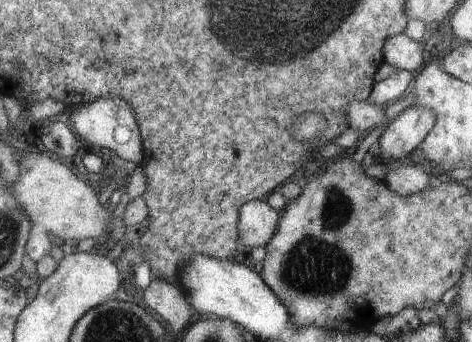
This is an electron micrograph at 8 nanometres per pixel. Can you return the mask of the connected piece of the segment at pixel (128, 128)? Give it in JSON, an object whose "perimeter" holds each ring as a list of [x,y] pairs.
{"perimeter":[[[100,98],[96,102],[90,102],[86,106],[78,106],[74,110],[70,110],[70,118],[76,126],[76,132],[80,134],[80,138],[84,138],[90,144],[102,146],[102,148],[110,148],[110,152],[124,164],[136,164],[142,166],[146,154],[144,154],[144,138],[142,138],[142,128],[138,124],[136,112],[132,108],[132,104],[124,98]]]}

